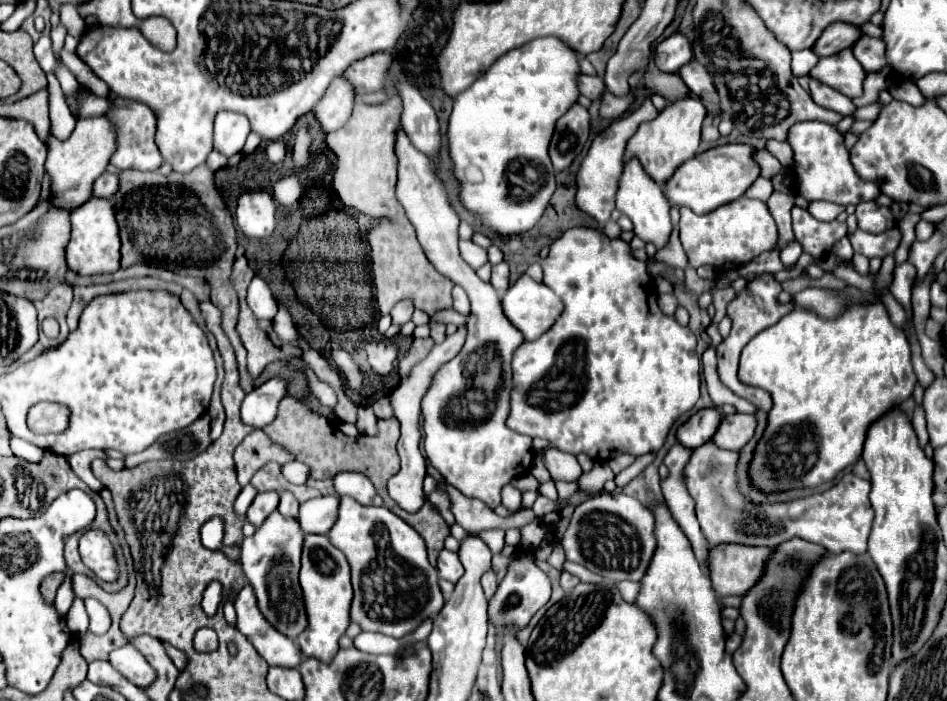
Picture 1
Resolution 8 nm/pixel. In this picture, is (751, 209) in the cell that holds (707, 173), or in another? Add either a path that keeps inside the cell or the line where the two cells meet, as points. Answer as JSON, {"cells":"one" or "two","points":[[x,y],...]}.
{"cells":"two","points":[[680,207],[687,206],[696,214],[704,215],[724,204],[734,202],[734,200],[744,195]]}

